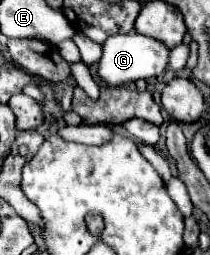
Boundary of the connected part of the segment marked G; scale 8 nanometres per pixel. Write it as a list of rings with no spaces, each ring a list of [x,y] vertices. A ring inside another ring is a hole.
[[[136,32],[132,34],[116,34],[110,36],[102,44],[102,56],[98,60],[98,78],[106,86],[126,86],[138,78],[152,78],[164,72],[168,62],[168,48],[164,44],[158,44],[158,40],[152,40],[148,36],[140,36]]]

